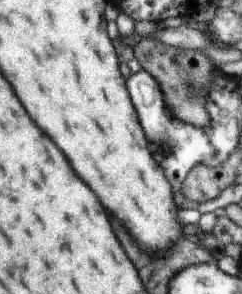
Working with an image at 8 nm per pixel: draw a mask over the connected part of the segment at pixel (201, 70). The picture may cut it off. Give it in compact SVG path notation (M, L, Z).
M142 38L132 45L132 52L141 70L149 72L163 89L167 109L183 122L208 129L210 114L206 111L207 90L211 87L213 63L197 50L174 48L159 40Z

